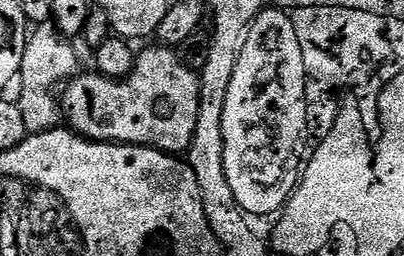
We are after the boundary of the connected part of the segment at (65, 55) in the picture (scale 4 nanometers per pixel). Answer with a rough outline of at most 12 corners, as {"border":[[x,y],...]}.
{"border":[[50,22],[27,37],[16,103],[29,135],[59,125],[56,89],[79,71]]}

